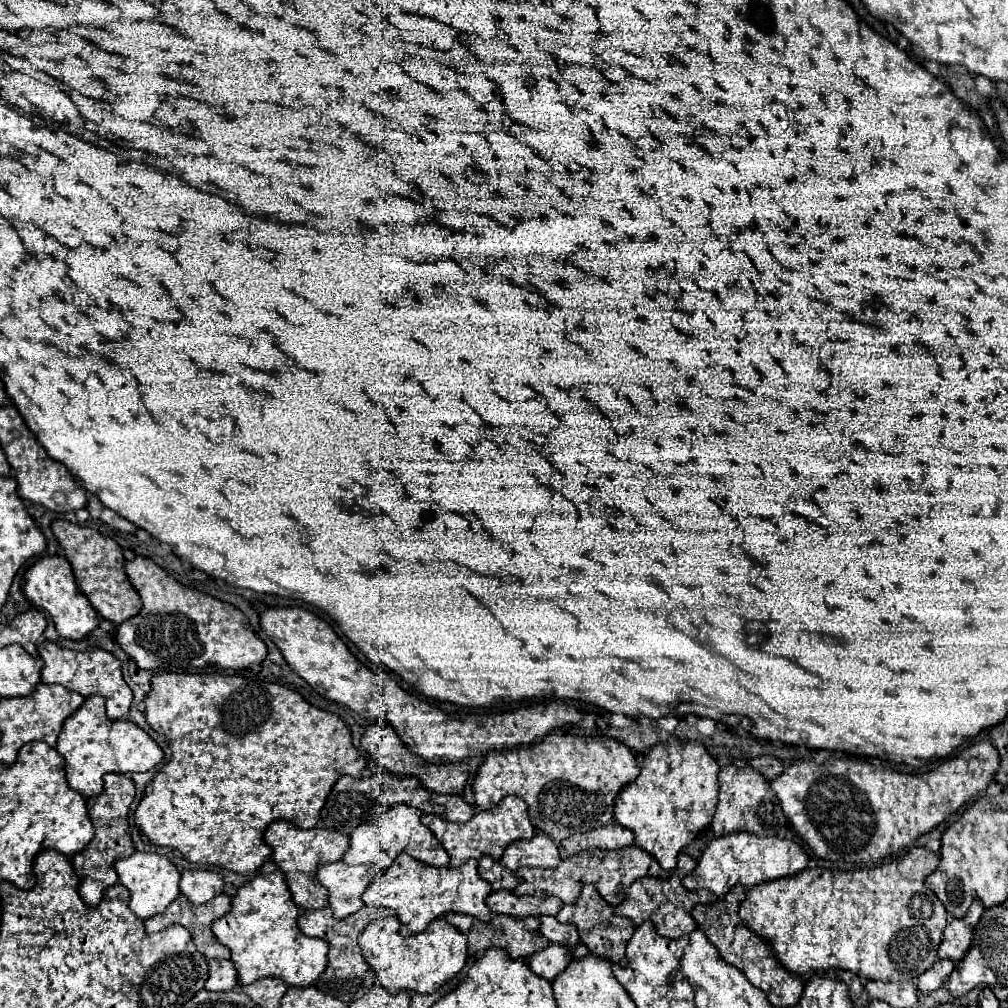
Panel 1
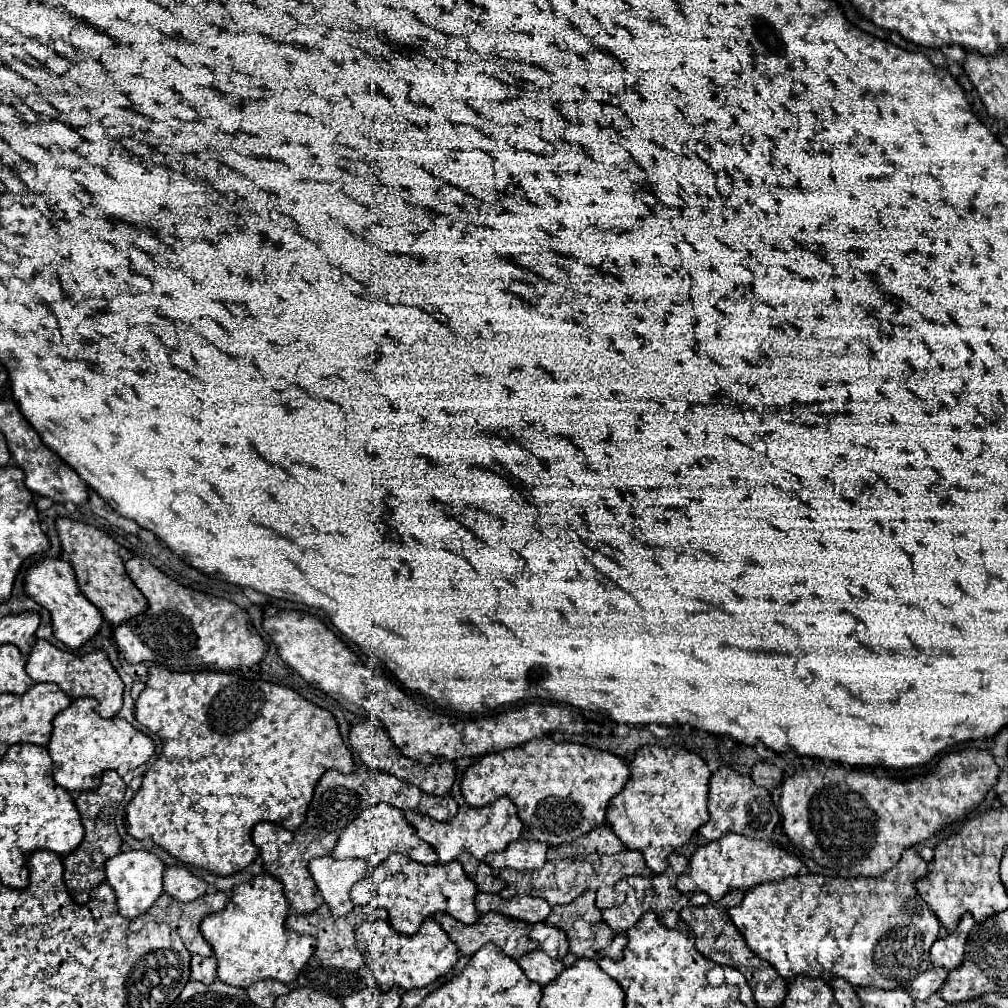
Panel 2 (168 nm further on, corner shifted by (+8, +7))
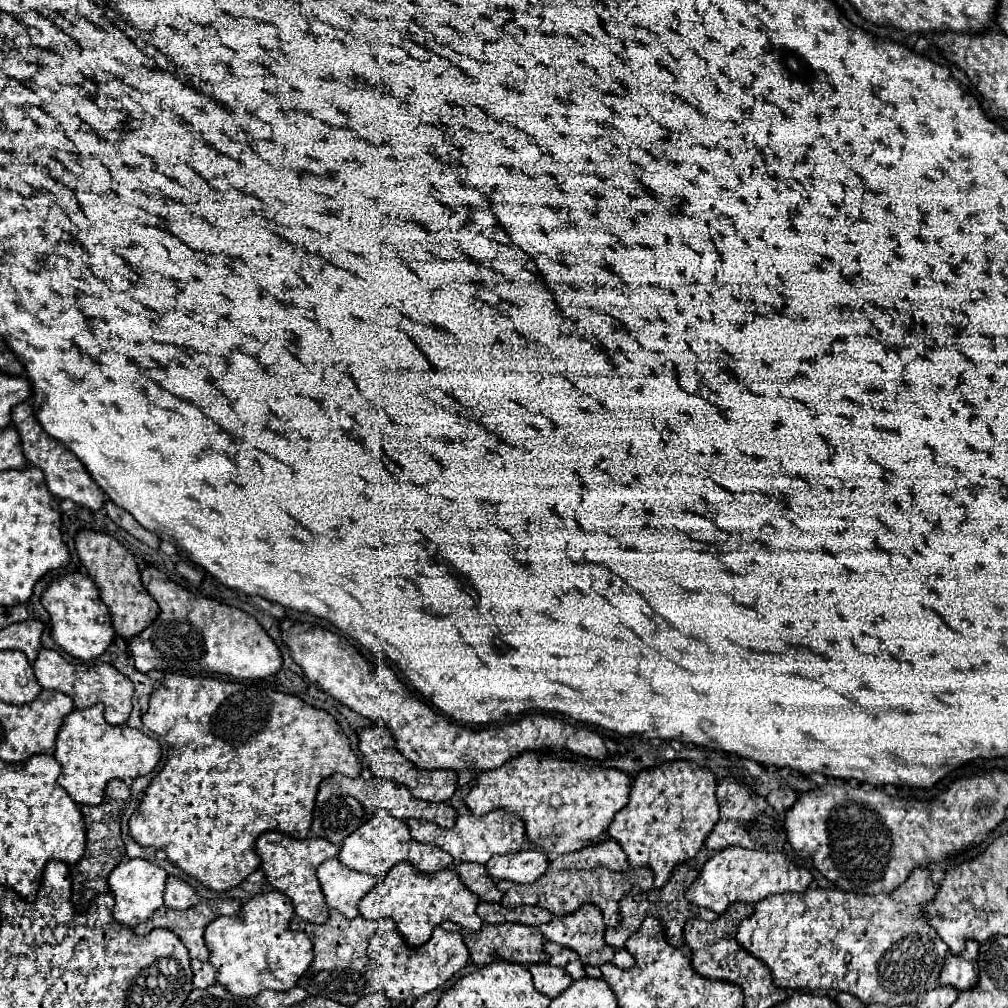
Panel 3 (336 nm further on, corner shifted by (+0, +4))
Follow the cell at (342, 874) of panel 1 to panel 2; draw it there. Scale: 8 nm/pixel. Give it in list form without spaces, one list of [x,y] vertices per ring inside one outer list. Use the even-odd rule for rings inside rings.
[[[319,857],[309,861],[309,873],[315,879],[315,885],[329,905],[333,917],[343,917],[353,909],[349,891],[365,877],[367,871],[369,867],[361,859],[337,861],[333,857]]]

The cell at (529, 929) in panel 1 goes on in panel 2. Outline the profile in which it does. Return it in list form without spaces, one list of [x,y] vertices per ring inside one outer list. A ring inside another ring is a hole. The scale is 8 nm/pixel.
[[[437,913],[433,915],[433,921],[437,921],[453,939],[453,943],[461,949],[463,955],[471,957],[475,955],[485,943],[495,943],[505,955],[513,957],[513,959],[519,959],[531,951],[537,951],[537,943],[533,943],[533,939],[529,937],[531,933],[531,925],[529,923],[521,923],[521,921],[515,921],[515,919],[509,919],[505,915],[497,915],[497,913],[485,913],[485,915],[479,915],[477,923],[473,925],[463,925],[461,921],[455,921],[451,919],[451,915],[447,913]]]

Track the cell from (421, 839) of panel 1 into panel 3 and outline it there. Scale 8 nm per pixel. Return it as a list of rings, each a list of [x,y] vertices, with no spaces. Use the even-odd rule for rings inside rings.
[[[377,810],[369,822],[365,822],[361,828],[357,828],[357,832],[353,832],[351,836],[347,836],[343,840],[339,860],[347,868],[353,868],[357,872],[369,872],[369,874],[377,876],[379,880],[385,878],[387,872],[391,870],[391,866],[395,866],[399,862],[409,862],[421,872],[437,872],[437,870],[449,868],[453,864],[453,858],[447,852],[443,852],[441,848],[417,842],[409,834],[407,822],[393,818],[387,810]]]

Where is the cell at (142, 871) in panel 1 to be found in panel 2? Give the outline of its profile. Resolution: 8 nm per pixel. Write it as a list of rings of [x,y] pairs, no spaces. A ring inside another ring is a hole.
[[[149,851],[119,853],[105,863],[105,881],[113,887],[117,895],[117,909],[123,917],[133,919],[145,913],[155,903],[155,899],[163,893],[163,883],[161,883],[163,871],[165,871],[165,865],[161,863],[161,859]]]

